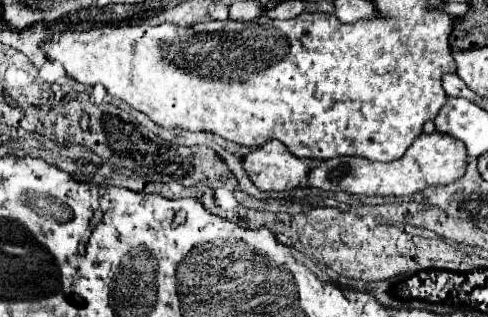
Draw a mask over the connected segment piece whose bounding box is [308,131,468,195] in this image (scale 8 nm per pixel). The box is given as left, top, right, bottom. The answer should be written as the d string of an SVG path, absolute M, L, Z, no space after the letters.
M438 131L426 135L422 133L404 157L380 163L368 161L362 157L342 157L342 159L326 159L310 169L308 185L326 189L326 191L346 191L360 195L412 195L432 185L448 185L460 179L466 173L466 149L458 139L450 139L450 135L442 135Z

